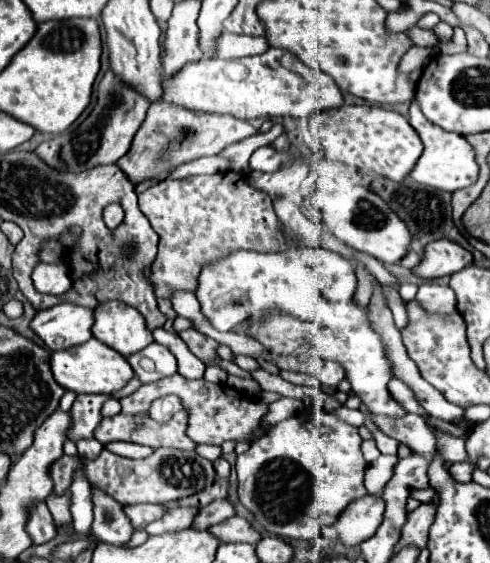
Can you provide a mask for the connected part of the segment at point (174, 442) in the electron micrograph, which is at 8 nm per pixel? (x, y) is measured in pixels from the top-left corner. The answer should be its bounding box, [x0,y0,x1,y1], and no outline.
[94,411,196,449]

